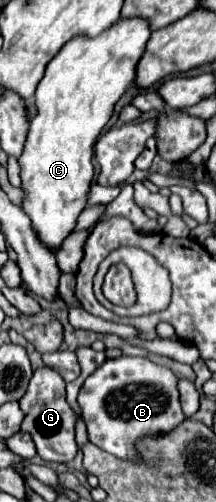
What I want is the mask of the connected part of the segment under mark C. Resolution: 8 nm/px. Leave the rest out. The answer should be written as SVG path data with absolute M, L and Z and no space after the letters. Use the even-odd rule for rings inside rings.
M140 18L122 20L96 38L76 36L76 40L64 44L64 48L52 58L52 62L48 62L44 78L38 82L36 96L34 96L36 118L30 122L24 154L20 156L18 162L22 168L22 188L26 190L26 200L22 204L22 210L30 216L38 238L48 248L58 248L62 244L62 240L72 232L78 214L86 208L86 196L90 190L90 180L94 176L94 166L92 166L94 142L102 132L102 128L108 124L114 112L114 104L132 84L136 64L144 52L148 38L150 38L148 22Z

